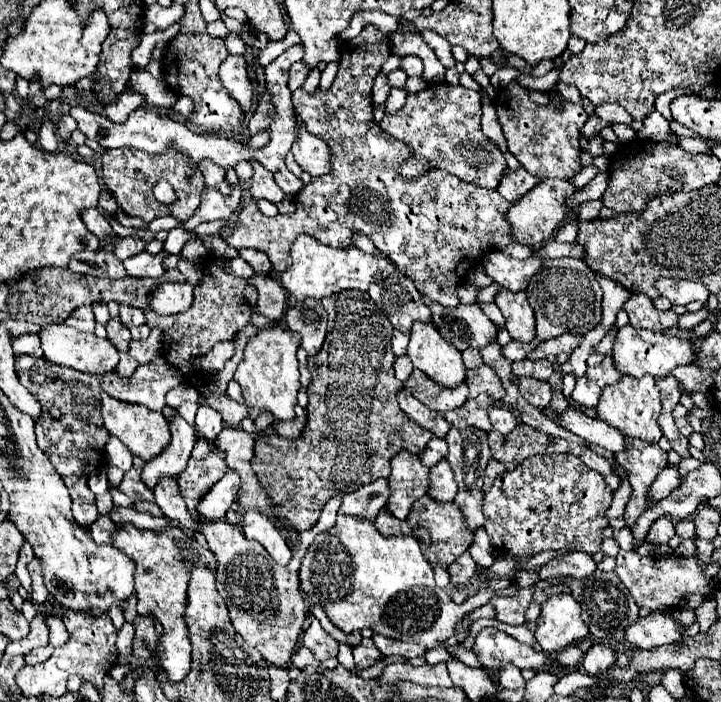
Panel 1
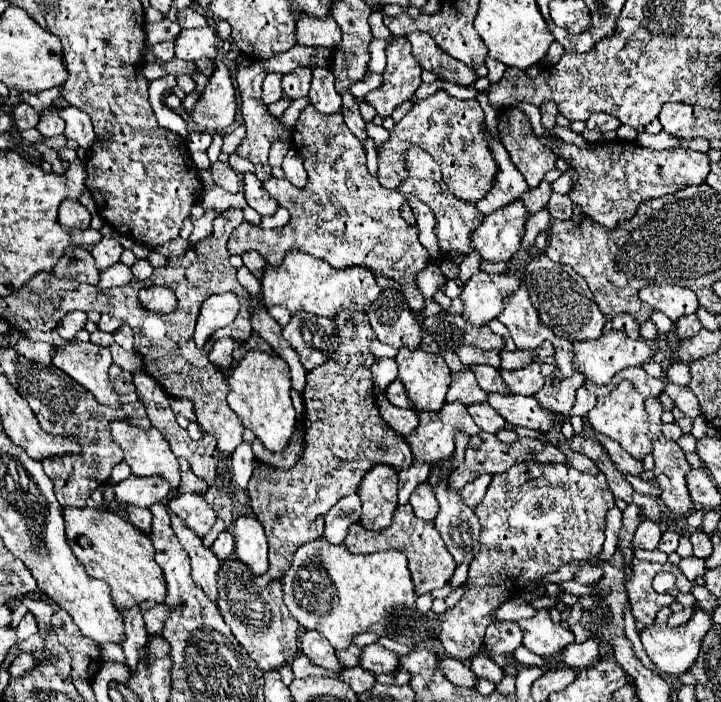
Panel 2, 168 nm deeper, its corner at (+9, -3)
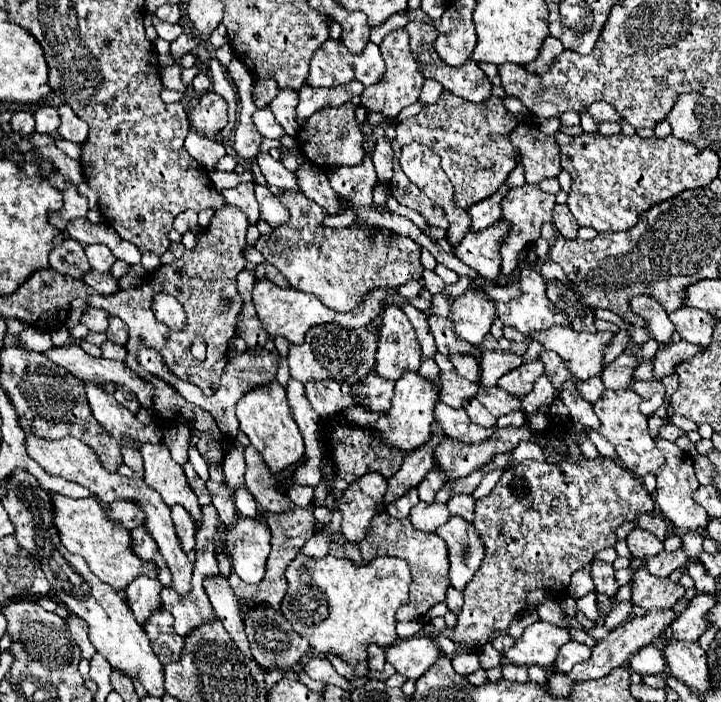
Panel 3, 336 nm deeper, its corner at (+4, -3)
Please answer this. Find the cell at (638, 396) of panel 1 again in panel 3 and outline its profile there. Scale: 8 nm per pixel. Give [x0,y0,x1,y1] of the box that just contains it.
[593,389,663,477]

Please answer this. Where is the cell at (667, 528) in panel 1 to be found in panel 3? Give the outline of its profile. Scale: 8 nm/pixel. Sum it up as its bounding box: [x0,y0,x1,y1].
[627,527,663,559]

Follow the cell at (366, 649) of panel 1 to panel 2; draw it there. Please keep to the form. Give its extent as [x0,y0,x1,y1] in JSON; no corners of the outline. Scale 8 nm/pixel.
[360,643,398,675]

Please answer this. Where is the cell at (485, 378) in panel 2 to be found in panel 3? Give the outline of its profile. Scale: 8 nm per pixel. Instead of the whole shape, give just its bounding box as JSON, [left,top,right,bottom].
[449,353,479,383]

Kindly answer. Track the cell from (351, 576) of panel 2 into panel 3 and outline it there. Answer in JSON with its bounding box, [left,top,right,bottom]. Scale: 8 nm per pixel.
[281,555,409,667]

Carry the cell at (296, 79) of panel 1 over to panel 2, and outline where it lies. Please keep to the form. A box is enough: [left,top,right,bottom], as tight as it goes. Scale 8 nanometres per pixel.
[262,73,282,105]

